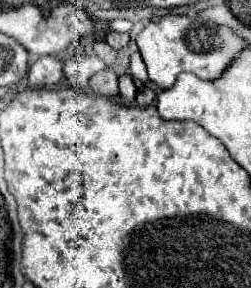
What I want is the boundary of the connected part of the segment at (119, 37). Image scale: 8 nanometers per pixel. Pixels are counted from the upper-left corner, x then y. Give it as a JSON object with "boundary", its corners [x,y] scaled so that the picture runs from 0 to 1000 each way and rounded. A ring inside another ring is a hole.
{"boundary":[[[434,111],[434,118],[426,118],[426,153],[434,153],[442,167],[458,167],[458,174],[482,174],[482,167],[498,167],[498,160],[514,153],[514,118],[506,118],[506,111],[498,111],[498,118]]]}

